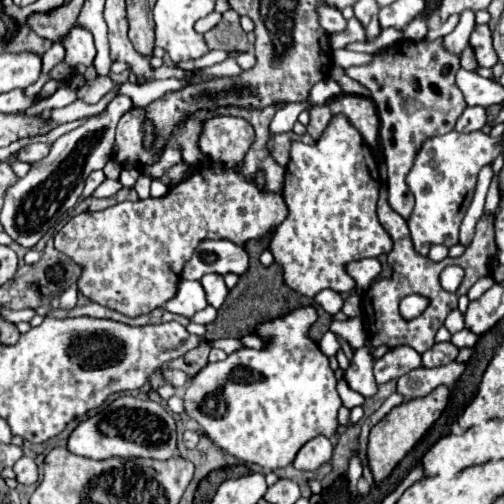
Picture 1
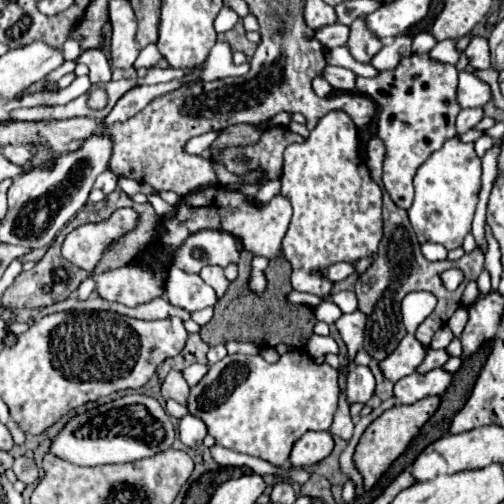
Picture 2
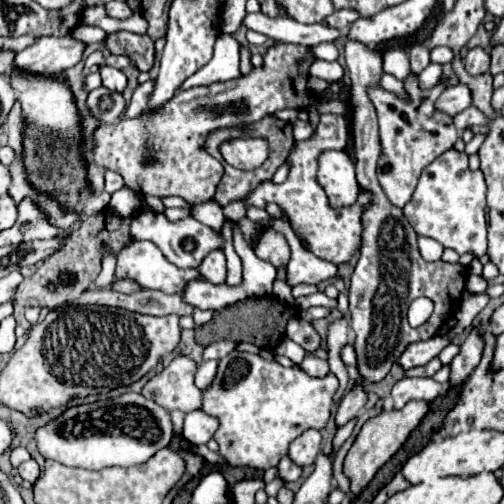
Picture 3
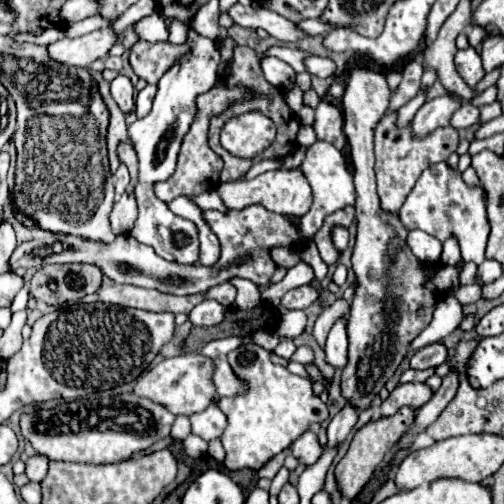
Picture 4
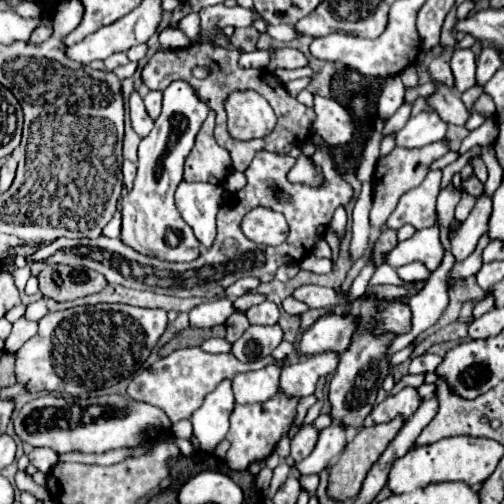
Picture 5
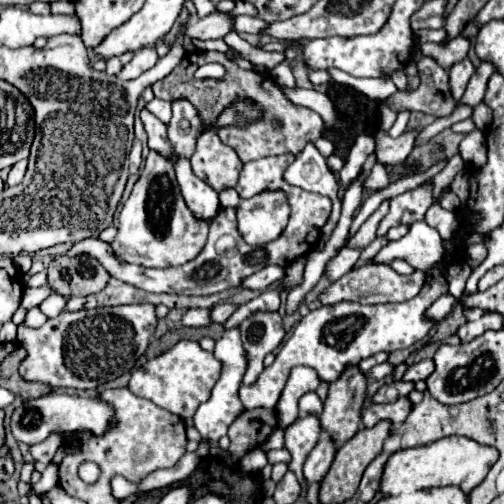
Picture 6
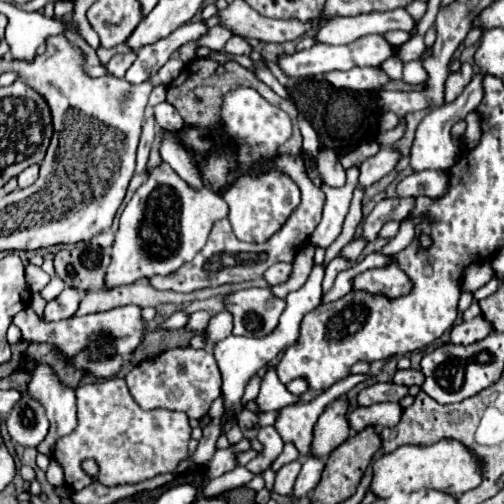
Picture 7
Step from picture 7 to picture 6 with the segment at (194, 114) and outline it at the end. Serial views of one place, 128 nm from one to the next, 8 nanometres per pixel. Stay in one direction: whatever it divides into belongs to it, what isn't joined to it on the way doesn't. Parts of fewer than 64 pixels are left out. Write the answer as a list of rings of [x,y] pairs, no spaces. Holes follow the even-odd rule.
[[[192,52],[186,54],[184,60],[180,62],[180,68],[176,68],[176,72],[172,72],[172,76],[156,82],[152,86],[156,98],[160,100],[188,100],[200,114],[202,126],[204,130],[210,130],[216,126],[216,120],[220,116],[222,110],[226,110],[232,102],[236,100],[252,100],[258,106],[264,106],[264,114],[252,122],[246,122],[242,126],[222,126],[218,128],[218,138],[234,148],[240,156],[242,162],[250,162],[250,160],[258,160],[258,158],[266,158],[266,156],[278,156],[278,154],[298,154],[306,142],[316,140],[322,136],[322,128],[324,122],[320,120],[320,116],[304,106],[296,106],[290,100],[286,100],[286,96],[278,90],[274,78],[264,72],[252,72],[252,70],[242,70],[238,68],[236,62],[228,60],[224,54],[220,52]],[[208,62],[220,62],[226,68],[226,76],[222,80],[196,80],[194,72],[198,70],[198,66],[208,64]],[[274,120],[280,120],[280,128],[274,128]]]

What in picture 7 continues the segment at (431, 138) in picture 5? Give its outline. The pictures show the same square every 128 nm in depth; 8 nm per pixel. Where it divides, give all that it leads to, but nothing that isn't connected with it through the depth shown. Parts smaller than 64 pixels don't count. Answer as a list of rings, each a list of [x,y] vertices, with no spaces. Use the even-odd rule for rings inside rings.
[[[380,148],[380,152],[372,158],[368,158],[362,166],[360,166],[360,176],[358,176],[358,188],[366,190],[368,186],[372,186],[376,180],[380,180],[382,176],[386,176],[388,172],[394,170],[398,162],[398,152],[392,148]]]

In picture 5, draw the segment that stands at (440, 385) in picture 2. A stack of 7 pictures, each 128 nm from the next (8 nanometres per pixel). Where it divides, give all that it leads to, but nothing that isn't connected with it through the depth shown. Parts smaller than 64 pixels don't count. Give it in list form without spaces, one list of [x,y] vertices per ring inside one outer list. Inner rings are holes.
[[[404,388],[400,390],[396,396],[386,398],[384,402],[380,402],[378,406],[374,406],[374,410],[370,412],[374,424],[382,424],[382,422],[390,422],[396,416],[404,416],[410,418],[416,408],[420,406],[420,396],[414,388]]]

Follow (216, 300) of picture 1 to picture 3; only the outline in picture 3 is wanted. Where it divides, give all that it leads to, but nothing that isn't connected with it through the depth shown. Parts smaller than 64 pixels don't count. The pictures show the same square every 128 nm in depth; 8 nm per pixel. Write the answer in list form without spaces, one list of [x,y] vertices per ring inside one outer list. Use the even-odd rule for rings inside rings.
[[[220,248],[212,250],[212,252],[202,260],[202,264],[198,266],[198,270],[200,270],[200,274],[202,274],[206,280],[210,280],[210,282],[214,282],[214,284],[226,282],[226,258],[224,258],[224,252],[222,252]]]

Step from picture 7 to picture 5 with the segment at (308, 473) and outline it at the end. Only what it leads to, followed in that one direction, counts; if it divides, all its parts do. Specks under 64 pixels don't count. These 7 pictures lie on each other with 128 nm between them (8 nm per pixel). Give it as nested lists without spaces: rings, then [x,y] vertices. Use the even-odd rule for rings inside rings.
[[[332,422],[332,426],[324,428],[320,432],[316,448],[298,464],[300,474],[320,474],[324,468],[328,468],[344,450],[346,446],[346,428],[340,428],[340,424]]]

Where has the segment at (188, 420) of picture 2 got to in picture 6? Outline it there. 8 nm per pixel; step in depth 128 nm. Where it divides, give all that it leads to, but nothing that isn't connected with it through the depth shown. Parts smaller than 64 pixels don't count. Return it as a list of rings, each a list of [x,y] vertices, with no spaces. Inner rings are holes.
[[[232,328],[232,330],[224,332],[224,336],[216,342],[214,356],[216,356],[216,360],[222,362],[222,374],[220,374],[220,380],[216,382],[214,390],[212,390],[210,400],[200,404],[200,408],[196,410],[194,426],[198,428],[198,432],[202,434],[204,440],[212,440],[212,456],[218,456],[220,454],[218,440],[222,436],[226,436],[230,424],[244,412],[244,406],[242,406],[242,402],[238,398],[238,390],[242,386],[242,378],[244,378],[244,372],[246,372],[246,366],[248,366],[248,358],[246,358],[246,352],[244,352],[238,328]]]

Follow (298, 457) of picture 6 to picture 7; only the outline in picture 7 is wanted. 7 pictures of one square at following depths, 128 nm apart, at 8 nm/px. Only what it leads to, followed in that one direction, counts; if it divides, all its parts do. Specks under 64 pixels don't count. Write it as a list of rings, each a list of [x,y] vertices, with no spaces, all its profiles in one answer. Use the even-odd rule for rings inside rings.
[[[346,376],[344,380],[336,382],[332,388],[324,390],[320,396],[316,396],[310,402],[296,402],[290,406],[284,406],[276,414],[274,428],[280,432],[280,438],[284,442],[294,442],[300,454],[310,454],[312,444],[312,428],[318,420],[318,416],[324,412],[324,408],[334,402],[336,398],[342,398],[350,388],[354,388],[358,382],[364,382],[366,376]]]

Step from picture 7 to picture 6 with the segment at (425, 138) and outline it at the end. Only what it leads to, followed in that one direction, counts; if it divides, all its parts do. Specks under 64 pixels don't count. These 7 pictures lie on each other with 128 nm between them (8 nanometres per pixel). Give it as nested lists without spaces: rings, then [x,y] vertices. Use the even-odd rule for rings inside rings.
[[[482,62],[478,66],[478,70],[472,74],[470,82],[468,82],[468,88],[464,92],[464,96],[458,100],[458,104],[466,104],[470,108],[478,106],[484,98],[484,92],[486,92],[486,82],[488,78],[494,74],[494,66],[492,62]]]

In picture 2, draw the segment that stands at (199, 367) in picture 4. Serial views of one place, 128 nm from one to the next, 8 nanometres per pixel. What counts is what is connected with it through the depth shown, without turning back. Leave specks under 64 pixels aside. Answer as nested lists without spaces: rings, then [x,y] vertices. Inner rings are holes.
[[[170,370],[168,372],[168,376],[162,382],[160,394],[162,394],[164,400],[172,398],[172,400],[180,402],[182,406],[186,406],[186,400],[188,400],[188,394],[190,394],[190,386],[186,384],[186,380],[184,380],[180,370]]]

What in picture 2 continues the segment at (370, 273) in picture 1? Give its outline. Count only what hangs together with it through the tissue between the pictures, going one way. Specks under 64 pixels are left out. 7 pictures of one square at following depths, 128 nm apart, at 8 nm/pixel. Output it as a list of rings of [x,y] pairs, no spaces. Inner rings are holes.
[[[336,262],[336,264],[330,264],[328,268],[324,268],[320,274],[322,274],[326,280],[330,280],[330,282],[340,282],[340,280],[344,280],[346,276],[350,276],[352,272],[354,272],[352,264],[348,264],[348,262]]]

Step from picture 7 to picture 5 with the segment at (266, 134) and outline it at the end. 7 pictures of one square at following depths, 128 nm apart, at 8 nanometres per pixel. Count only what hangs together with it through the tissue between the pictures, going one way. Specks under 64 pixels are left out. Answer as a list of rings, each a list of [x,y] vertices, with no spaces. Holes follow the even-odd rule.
[[[256,206],[244,216],[242,232],[252,242],[260,242],[266,246],[278,246],[288,236],[288,224],[280,212],[274,212],[264,206]]]

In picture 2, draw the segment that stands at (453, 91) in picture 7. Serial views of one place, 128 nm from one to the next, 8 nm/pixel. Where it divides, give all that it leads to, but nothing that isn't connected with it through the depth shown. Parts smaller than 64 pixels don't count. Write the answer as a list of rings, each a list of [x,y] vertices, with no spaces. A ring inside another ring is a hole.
[[[472,38],[468,48],[466,48],[466,56],[472,68],[476,70],[486,70],[490,68],[490,52],[488,52],[488,40],[486,38]]]

